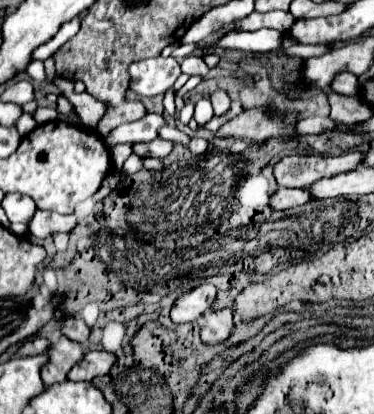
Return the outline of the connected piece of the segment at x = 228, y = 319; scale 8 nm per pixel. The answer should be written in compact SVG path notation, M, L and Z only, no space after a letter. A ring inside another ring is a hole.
M216 309L204 315L202 325L202 343L204 345L220 345L224 343L234 331L234 315L232 309Z

